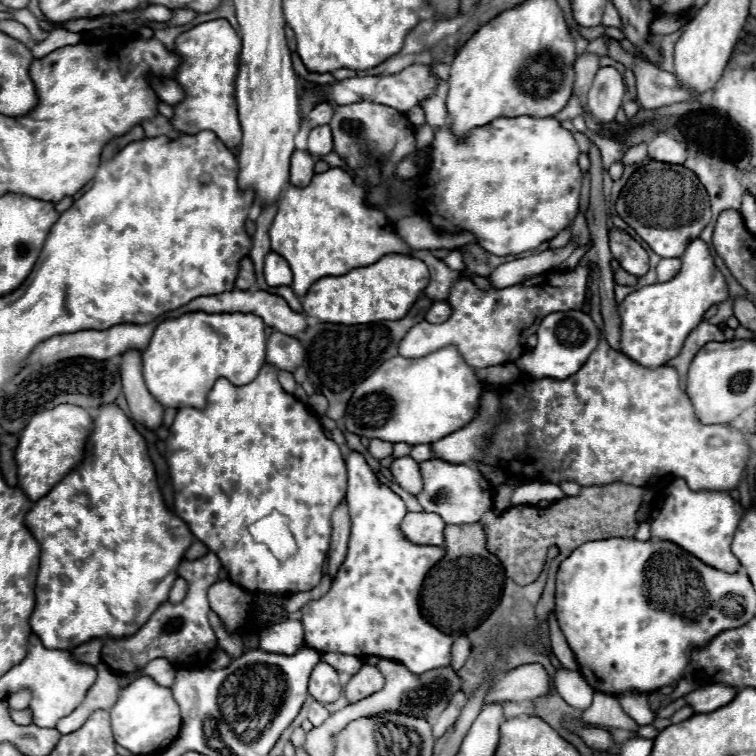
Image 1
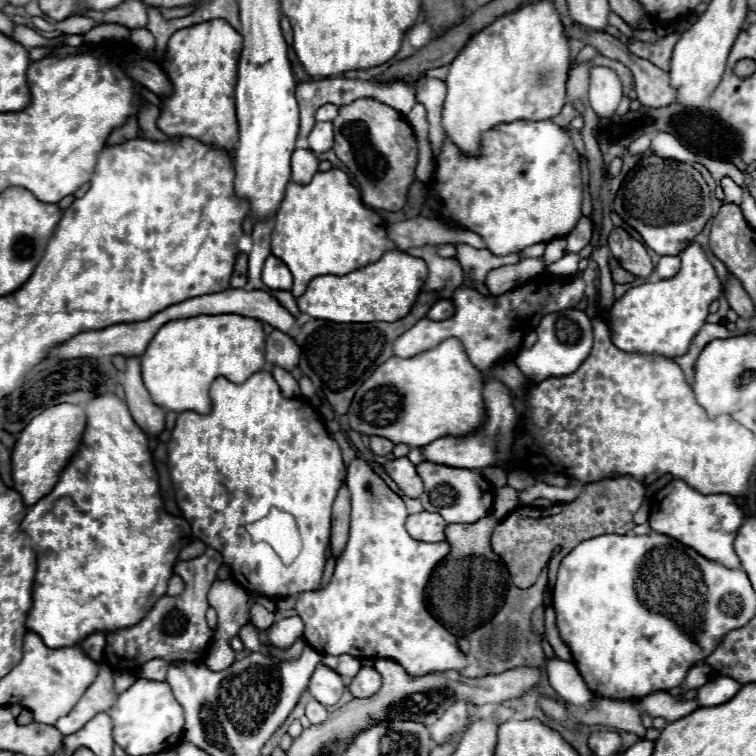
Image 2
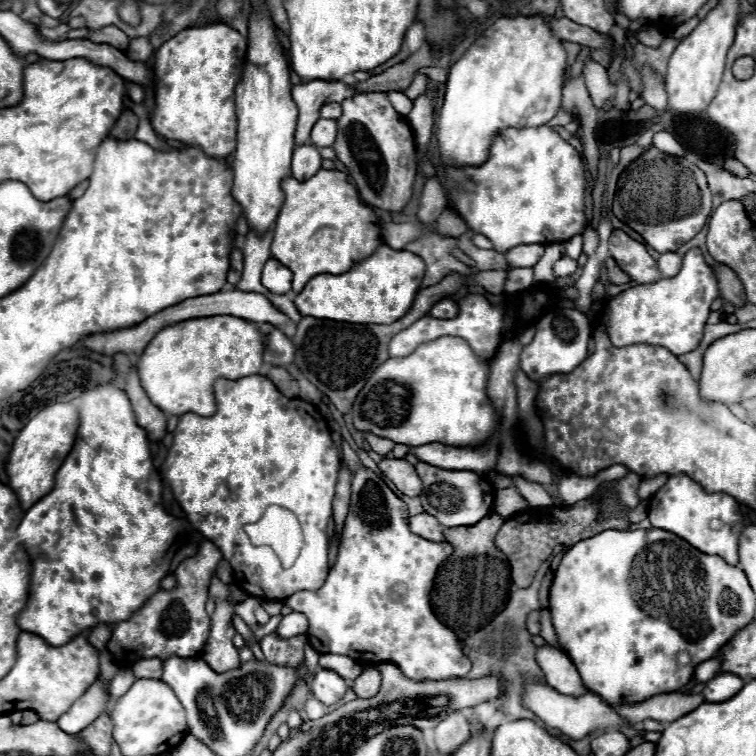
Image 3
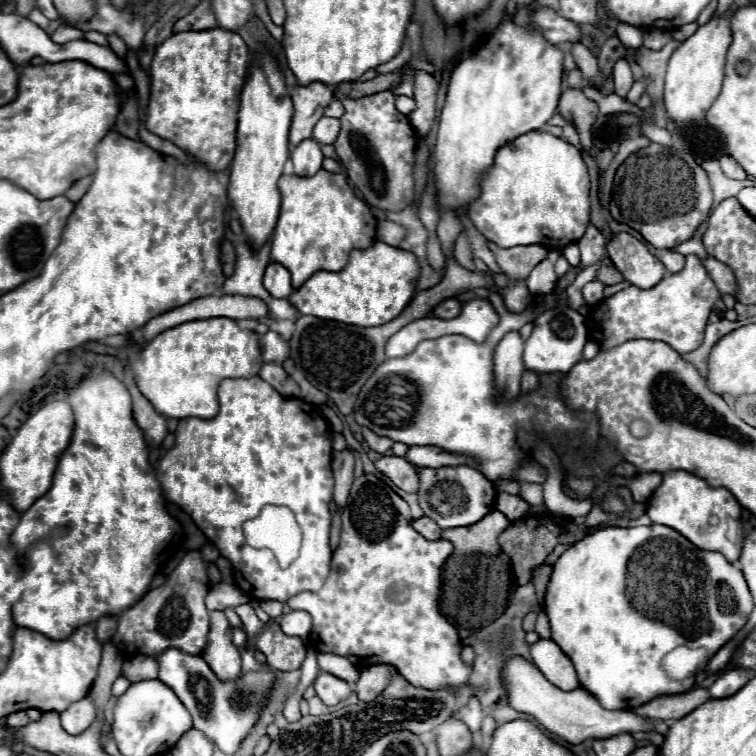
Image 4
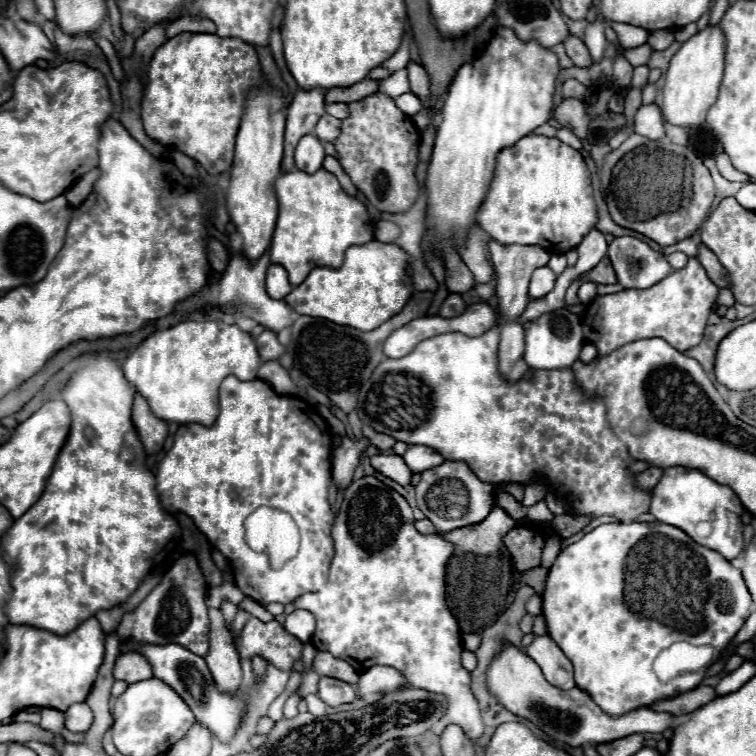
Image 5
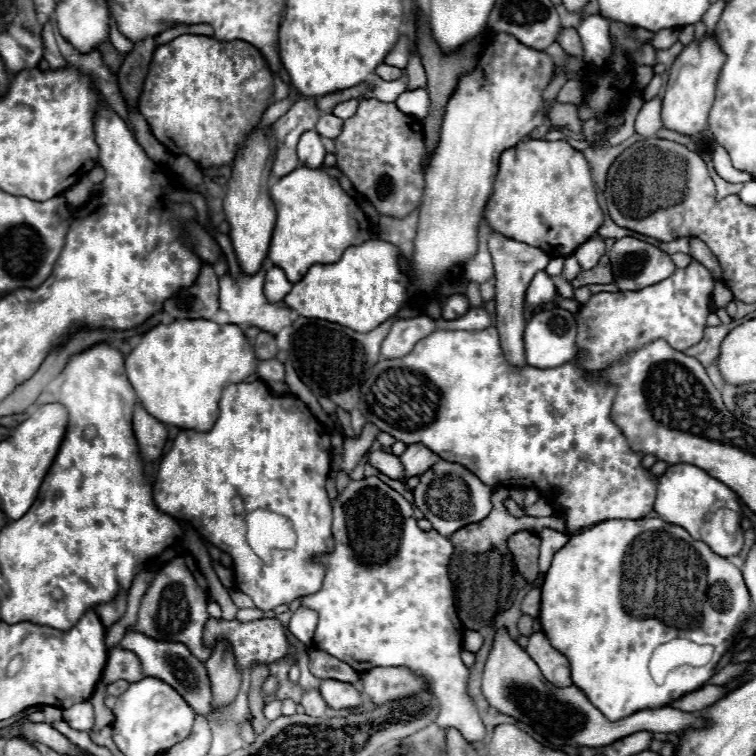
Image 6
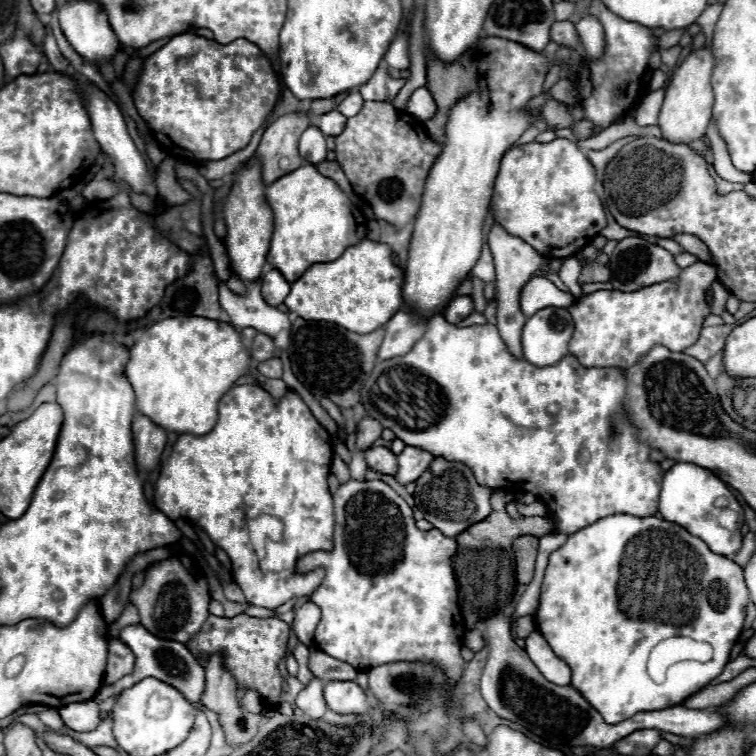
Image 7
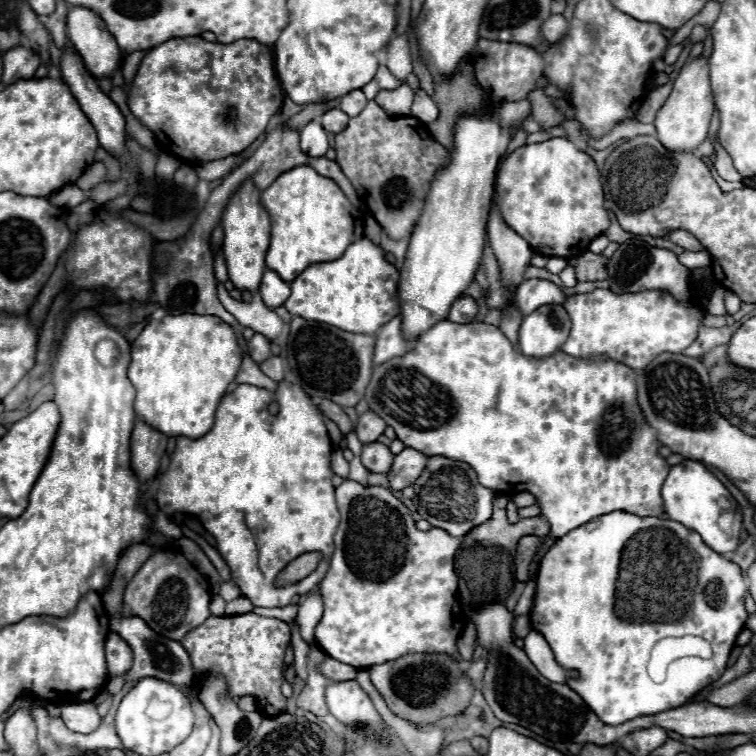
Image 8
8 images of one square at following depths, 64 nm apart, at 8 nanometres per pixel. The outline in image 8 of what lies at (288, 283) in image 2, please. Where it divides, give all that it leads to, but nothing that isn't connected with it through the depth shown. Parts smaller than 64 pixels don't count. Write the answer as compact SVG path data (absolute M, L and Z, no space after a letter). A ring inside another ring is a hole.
M268 270L268 272L264 272L264 278L262 278L262 284L260 284L258 292L260 292L262 300L266 302L266 306L278 308L290 296L290 284L284 282L276 272Z

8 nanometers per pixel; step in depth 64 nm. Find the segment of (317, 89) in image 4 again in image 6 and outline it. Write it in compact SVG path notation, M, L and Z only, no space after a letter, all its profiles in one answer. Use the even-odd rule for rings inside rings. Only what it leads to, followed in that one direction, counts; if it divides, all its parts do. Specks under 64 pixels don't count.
M300 96L292 108L280 116L274 124L274 138L276 138L276 158L272 166L272 178L282 178L288 172L298 168L296 144L306 130L314 130L320 110L316 106L316 98Z

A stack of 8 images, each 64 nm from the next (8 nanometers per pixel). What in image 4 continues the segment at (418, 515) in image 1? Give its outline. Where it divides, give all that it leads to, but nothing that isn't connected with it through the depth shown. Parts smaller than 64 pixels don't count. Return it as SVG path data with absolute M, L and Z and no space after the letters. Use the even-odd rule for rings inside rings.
M426 516L412 520L412 526L414 526L414 530L416 530L418 534L422 534L422 536L428 538L428 540L438 540L438 538L440 538L440 532L442 532L442 530L438 528L438 524L436 524L432 518L426 518Z

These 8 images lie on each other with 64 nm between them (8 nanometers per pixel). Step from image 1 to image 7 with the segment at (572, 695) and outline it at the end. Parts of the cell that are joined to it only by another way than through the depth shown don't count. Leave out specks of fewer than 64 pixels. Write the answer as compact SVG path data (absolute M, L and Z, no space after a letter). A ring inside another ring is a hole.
M532 632L526 638L526 648L524 648L530 656L530 660L538 666L538 670L542 672L542 676L558 686L568 686L570 684L570 666L566 666L566 662L562 662L562 658L558 658L546 638L540 632Z

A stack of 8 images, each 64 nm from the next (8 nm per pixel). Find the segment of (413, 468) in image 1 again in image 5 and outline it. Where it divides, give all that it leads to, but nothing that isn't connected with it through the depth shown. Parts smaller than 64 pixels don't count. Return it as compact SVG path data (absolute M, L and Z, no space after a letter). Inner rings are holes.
M378 454L378 456L372 456L370 460L372 460L372 466L378 472L382 472L384 476L388 476L390 480L398 482L404 488L410 486L412 472L410 472L410 468L406 466L406 462L400 456L382 456L382 454Z

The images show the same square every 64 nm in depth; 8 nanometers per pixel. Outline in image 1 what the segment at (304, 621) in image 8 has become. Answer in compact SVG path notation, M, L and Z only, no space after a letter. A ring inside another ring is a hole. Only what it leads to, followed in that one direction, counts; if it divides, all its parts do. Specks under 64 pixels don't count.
M286 620L260 632L260 650L294 656L304 646L304 630L298 620Z

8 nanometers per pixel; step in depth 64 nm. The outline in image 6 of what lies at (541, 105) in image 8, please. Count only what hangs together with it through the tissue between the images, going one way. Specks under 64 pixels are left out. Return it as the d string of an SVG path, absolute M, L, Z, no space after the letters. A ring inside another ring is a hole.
M576 104L552 106L548 110L548 118L558 128L566 128L566 130L572 130L572 132L582 132L582 120L578 118L578 106Z

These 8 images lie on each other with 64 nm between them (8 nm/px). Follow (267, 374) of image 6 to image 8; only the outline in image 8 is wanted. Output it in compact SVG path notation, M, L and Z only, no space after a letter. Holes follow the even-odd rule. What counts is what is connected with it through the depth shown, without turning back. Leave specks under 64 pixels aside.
M272 356L272 358L268 358L266 362L262 362L262 364L260 364L260 370L262 370L266 376L270 376L272 380L276 380L276 382L280 382L280 380L284 378L284 364L282 364L282 360L280 360L278 356Z

